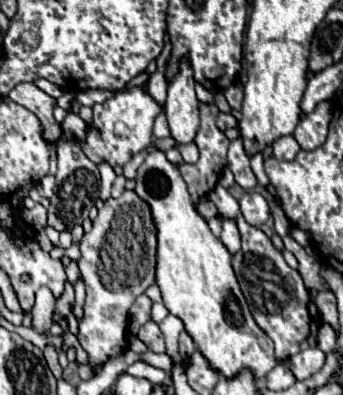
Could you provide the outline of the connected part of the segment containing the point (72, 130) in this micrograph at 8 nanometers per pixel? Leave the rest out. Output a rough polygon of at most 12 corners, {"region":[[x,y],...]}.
{"region":[[67,108],[61,122],[63,134],[81,142],[87,124],[77,112]]}

